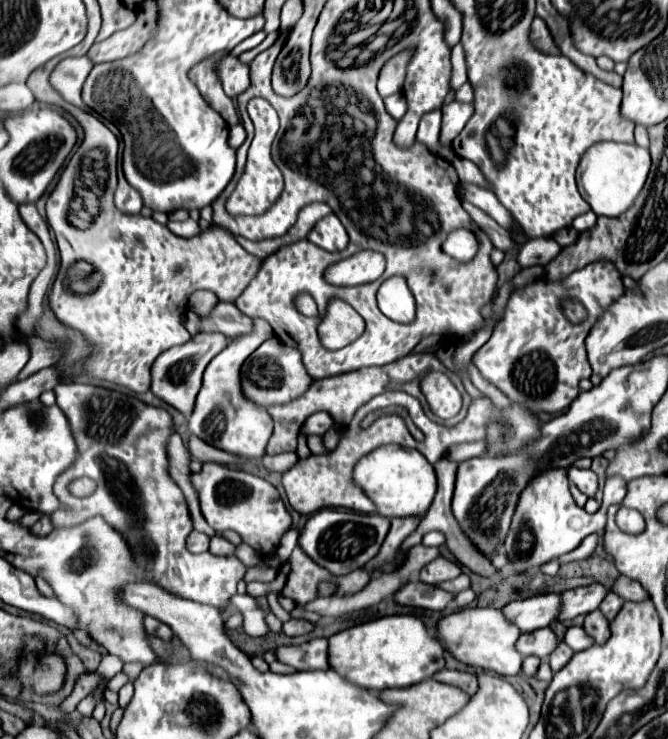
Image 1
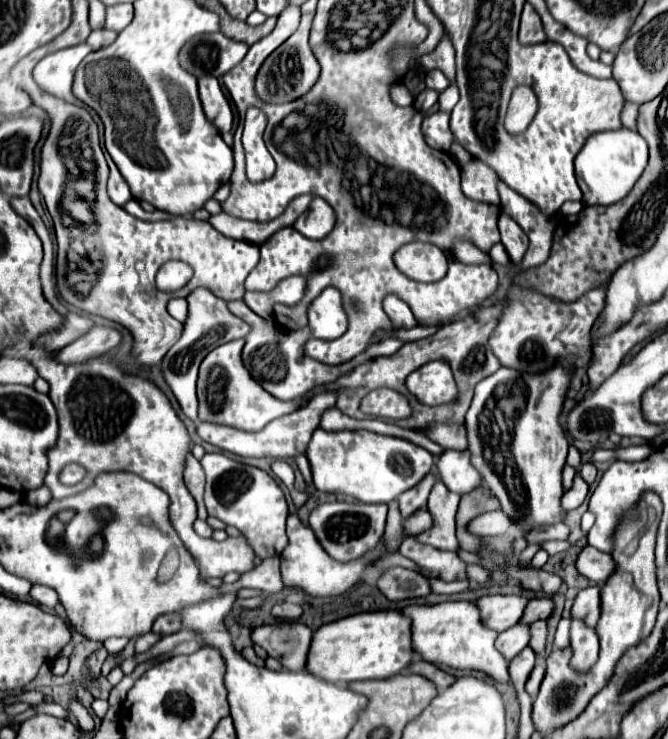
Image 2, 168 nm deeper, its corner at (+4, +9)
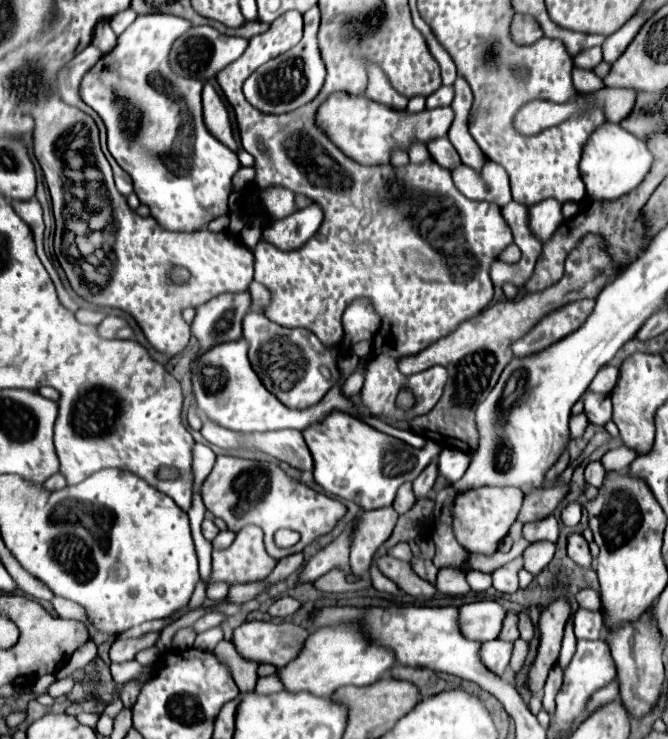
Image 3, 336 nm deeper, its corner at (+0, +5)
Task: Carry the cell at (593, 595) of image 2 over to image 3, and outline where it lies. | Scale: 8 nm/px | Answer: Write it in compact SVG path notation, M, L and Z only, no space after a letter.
M578 608L574 614L576 638L598 640L602 636L602 614L586 608Z

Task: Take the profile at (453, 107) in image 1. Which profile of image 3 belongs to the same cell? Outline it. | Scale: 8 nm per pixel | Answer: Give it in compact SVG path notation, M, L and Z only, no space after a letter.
M436 138L436 140L430 140L426 146L428 146L430 156L432 156L438 164L442 164L444 168L452 170L452 168L460 166L460 156L458 156L456 148L452 146L452 142L450 142L448 138Z

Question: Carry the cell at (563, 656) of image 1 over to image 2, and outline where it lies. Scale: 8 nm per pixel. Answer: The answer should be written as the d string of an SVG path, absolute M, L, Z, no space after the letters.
M532 622L530 624L530 642L528 646L536 652L536 654L544 654L544 646L546 646L546 622Z

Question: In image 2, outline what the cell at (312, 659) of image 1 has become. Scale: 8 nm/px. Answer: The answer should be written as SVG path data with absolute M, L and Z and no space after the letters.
M276 622L268 626L256 626L250 632L254 644L262 646L268 656L276 658L284 668L302 672L306 666L306 654L312 640L312 630L302 622Z

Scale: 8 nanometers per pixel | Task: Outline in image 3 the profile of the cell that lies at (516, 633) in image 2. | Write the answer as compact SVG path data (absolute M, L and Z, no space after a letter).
M490 640L490 642L484 642L482 644L482 650L480 650L480 656L482 656L482 662L496 674L504 674L508 664L510 664L510 656L512 656L512 648L514 644L512 642L506 642L506 640Z

